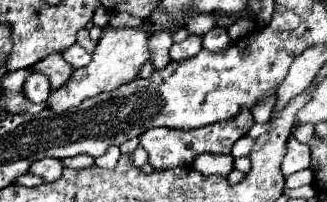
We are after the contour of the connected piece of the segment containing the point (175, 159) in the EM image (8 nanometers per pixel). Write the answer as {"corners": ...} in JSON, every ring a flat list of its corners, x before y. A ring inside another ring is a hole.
{"corners":[[248,108,240,110,240,114,236,114,236,118,230,118,228,122,216,122,212,126,204,126,200,129,182,130,171,129,166,127,150,128,148,134,140,136,140,146,148,152,148,164,154,166,156,170,164,170,164,168,176,168,176,166,190,166,194,162,196,156,204,154,204,152,212,152,212,154,230,154,232,146,238,138,246,136,248,130,254,126,254,118,250,114]]}

